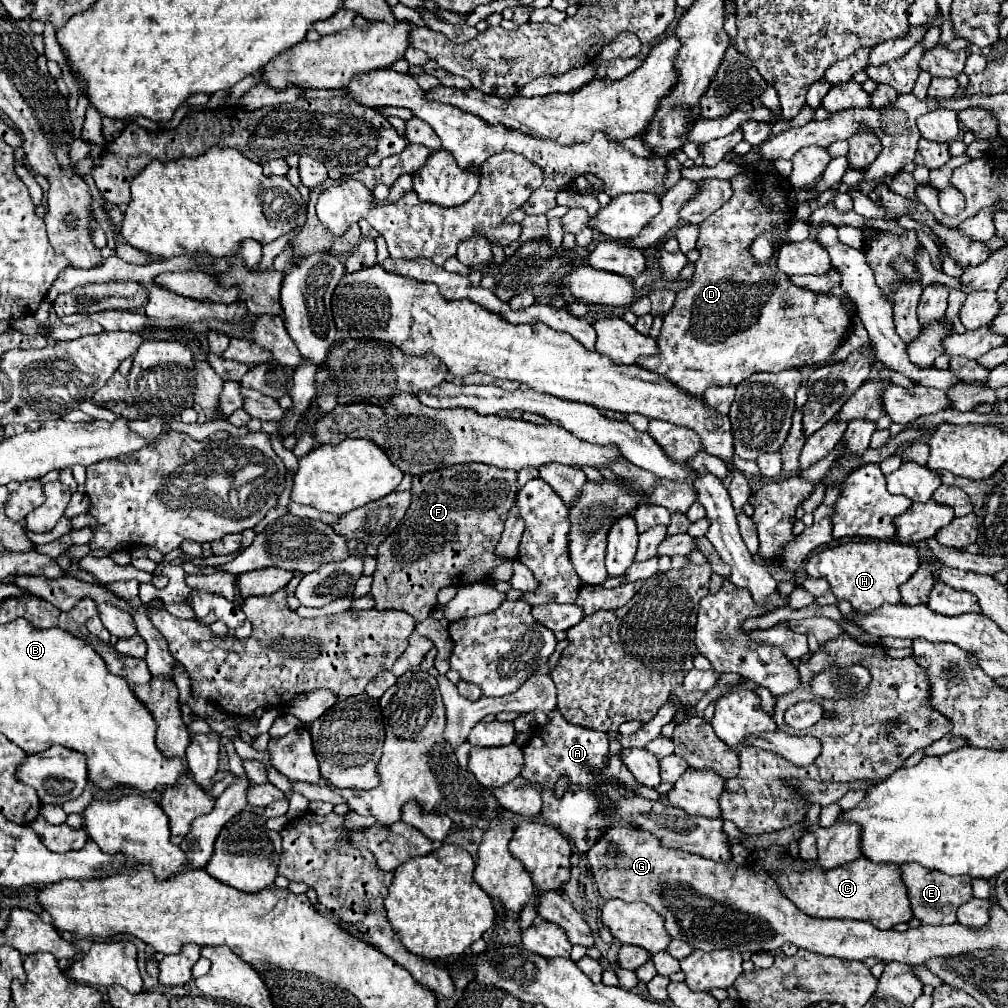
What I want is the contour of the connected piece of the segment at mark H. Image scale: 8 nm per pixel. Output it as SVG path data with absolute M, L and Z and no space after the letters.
M895 541L843 543L839 547L821 549L807 561L811 577L825 577L837 599L845 599L857 611L873 611L883 603L899 603L899 585L903 585L919 569L919 551L915 545L899 545Z

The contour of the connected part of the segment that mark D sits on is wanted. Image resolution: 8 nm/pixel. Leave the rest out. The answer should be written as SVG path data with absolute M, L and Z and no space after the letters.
M743 171L729 181L733 197L699 223L699 259L695 261L695 273L691 277L691 285L677 293L671 313L663 317L663 327L657 337L659 353L639 357L637 361L637 365L675 381L679 389L685 389L691 395L703 395L703 391L713 385L735 387L753 373L761 371L779 373L783 369L799 369L831 361L835 349L843 345L845 335L853 329L853 317L843 297L831 293L811 293L809 289L791 285L789 277L779 273L775 257L771 257L767 265L755 265L755 261L751 261L749 247L759 233L787 229L791 225L791 217L797 207L791 183L783 175L757 175L753 171Z

